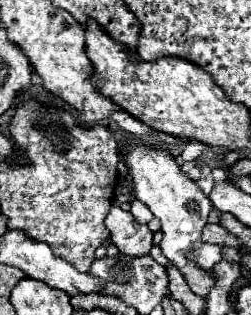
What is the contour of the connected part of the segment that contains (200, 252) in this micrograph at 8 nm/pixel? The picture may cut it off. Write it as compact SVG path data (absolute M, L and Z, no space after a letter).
M201 243L197 247L197 253L193 253L193 261L197 261L199 269L211 269L217 261L221 261L221 247Z

